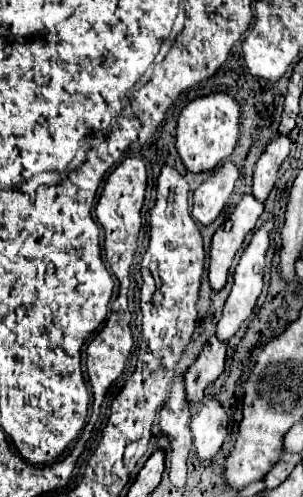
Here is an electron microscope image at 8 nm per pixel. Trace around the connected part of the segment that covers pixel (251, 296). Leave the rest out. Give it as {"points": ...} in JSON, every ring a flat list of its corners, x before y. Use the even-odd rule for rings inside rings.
{"points":[[268,220,260,230,256,230,256,234,252,236,248,248,240,256,240,262,238,262,238,266,234,270,234,284,232,284,230,296,228,296,228,300,224,304,224,314,222,314,222,318,218,322,218,328,216,328,216,338,220,342,228,342,238,332,240,324,252,314,252,310,256,306,256,300,258,300,258,296,262,292,262,286,264,286,264,266,266,266,264,254,266,254,268,246,270,246,268,244,268,234,270,234,272,226,274,226,274,220]]}

